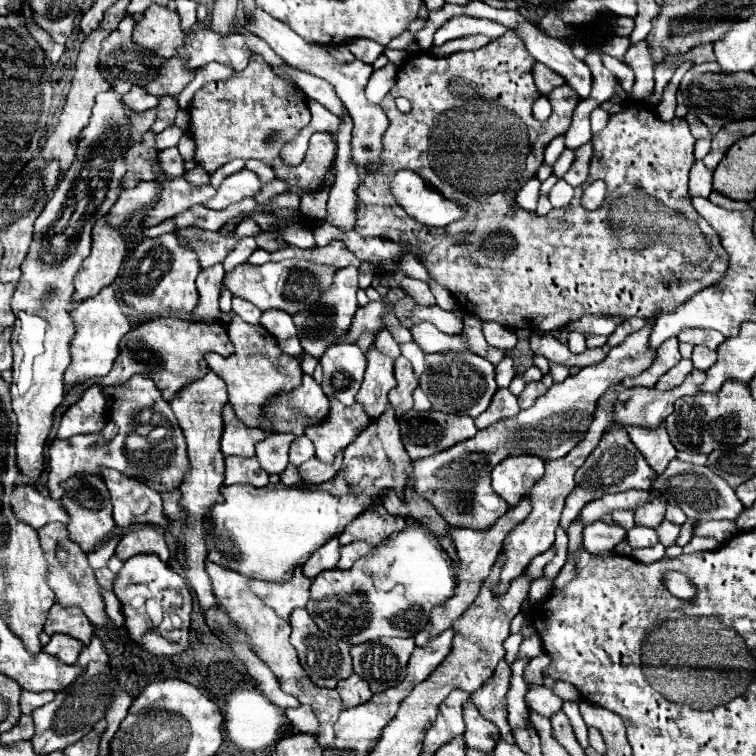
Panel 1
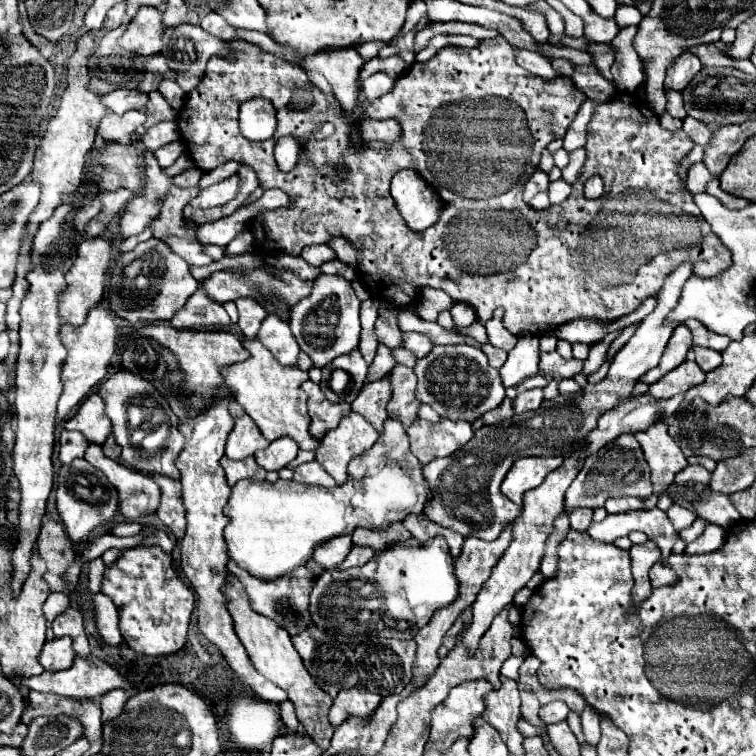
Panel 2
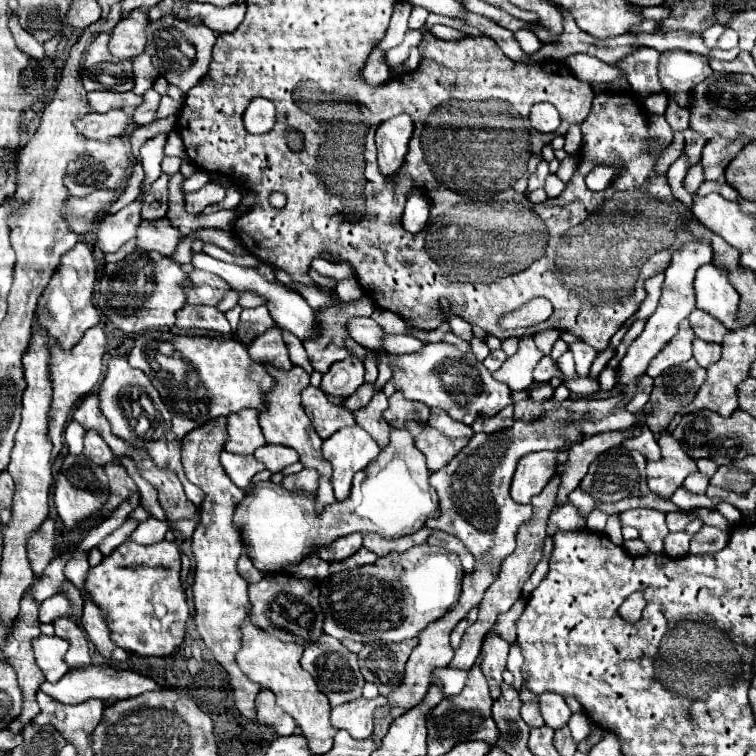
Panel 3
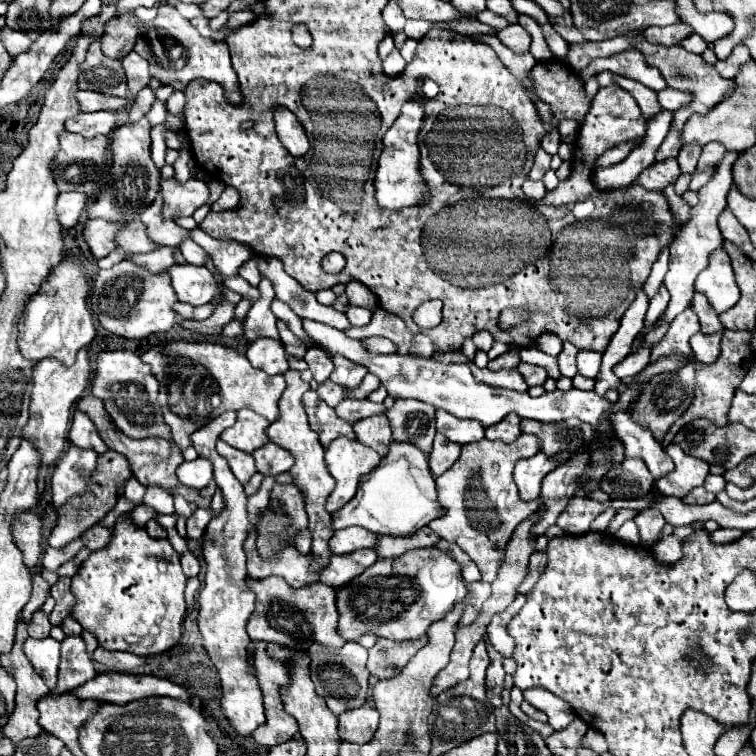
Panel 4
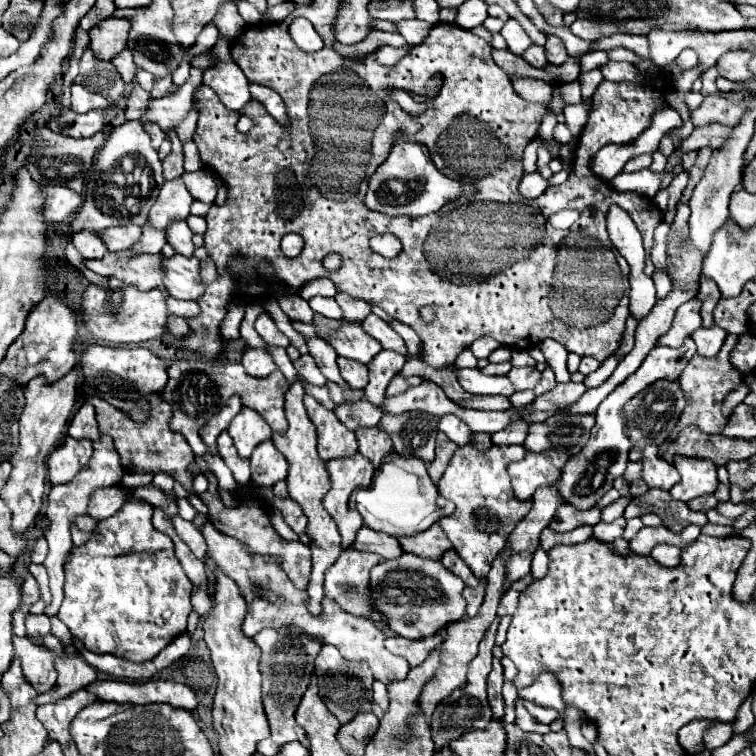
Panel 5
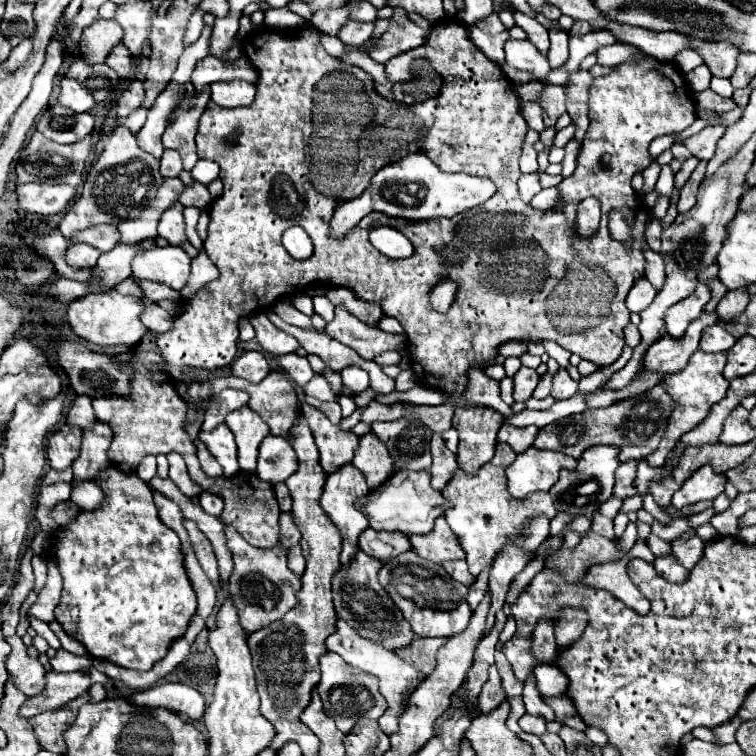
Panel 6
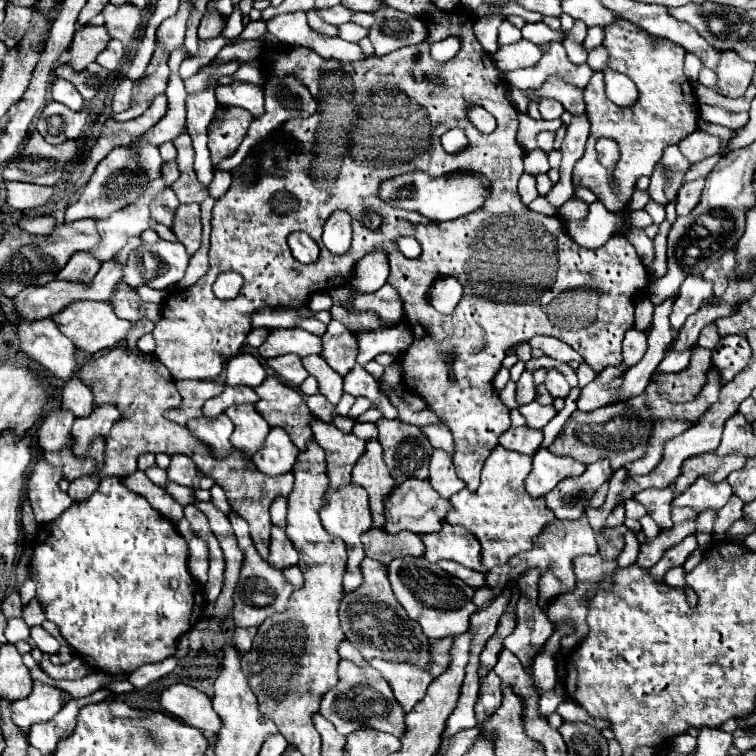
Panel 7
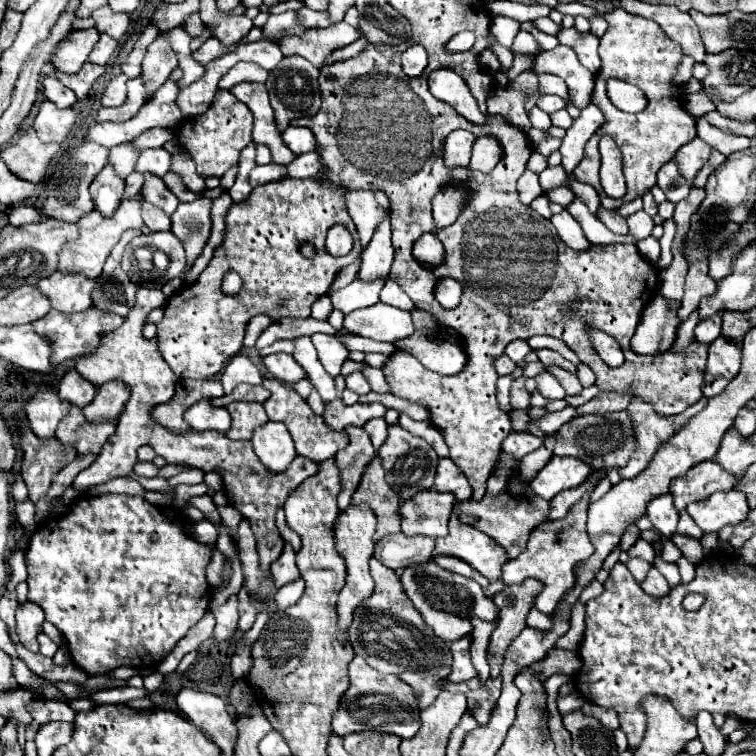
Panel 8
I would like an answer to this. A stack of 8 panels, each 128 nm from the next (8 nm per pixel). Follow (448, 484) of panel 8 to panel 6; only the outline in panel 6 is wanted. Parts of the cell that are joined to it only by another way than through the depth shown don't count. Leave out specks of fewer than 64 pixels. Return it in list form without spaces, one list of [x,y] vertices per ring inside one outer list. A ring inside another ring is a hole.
[[[438,432],[432,434],[432,466],[430,466],[430,476],[432,476],[432,488],[442,492],[446,488],[446,484],[456,476],[456,456],[444,446],[444,440],[440,438]]]

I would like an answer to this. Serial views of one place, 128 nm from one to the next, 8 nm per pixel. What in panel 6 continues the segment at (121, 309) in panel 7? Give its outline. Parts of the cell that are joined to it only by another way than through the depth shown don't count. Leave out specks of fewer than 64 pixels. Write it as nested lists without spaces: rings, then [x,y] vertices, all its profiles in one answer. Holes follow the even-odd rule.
[[[148,304],[146,310],[142,312],[140,320],[142,320],[142,324],[144,324],[150,332],[160,334],[160,332],[168,332],[168,328],[172,328],[174,316],[172,316],[170,312],[166,312],[166,310],[162,310],[158,304]]]

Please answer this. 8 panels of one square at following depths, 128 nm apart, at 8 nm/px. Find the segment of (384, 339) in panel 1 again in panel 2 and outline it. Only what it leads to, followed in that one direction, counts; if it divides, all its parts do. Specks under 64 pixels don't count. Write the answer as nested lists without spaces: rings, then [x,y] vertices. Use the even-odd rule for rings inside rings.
[[[378,346],[378,352],[376,352],[376,358],[368,370],[368,376],[366,376],[366,384],[368,382],[376,382],[380,378],[384,378],[392,368],[394,368],[394,358],[390,354],[390,348],[384,348],[384,346]]]

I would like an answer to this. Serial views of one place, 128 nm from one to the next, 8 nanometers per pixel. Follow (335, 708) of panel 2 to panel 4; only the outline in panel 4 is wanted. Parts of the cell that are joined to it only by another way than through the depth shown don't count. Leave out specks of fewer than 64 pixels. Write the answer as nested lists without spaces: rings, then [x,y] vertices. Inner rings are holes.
[[[368,704],[340,714],[338,720],[340,720],[338,734],[344,742],[366,744],[368,740],[372,740],[376,728],[378,728],[378,712],[372,710]]]

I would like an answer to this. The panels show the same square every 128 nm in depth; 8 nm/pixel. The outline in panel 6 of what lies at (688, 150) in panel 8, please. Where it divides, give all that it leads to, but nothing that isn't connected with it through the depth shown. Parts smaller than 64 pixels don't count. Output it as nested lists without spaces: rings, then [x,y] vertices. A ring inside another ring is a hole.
[[[708,126],[702,132],[684,140],[684,146],[690,150],[692,156],[700,160],[710,160],[716,150],[716,142],[722,138],[722,126]]]

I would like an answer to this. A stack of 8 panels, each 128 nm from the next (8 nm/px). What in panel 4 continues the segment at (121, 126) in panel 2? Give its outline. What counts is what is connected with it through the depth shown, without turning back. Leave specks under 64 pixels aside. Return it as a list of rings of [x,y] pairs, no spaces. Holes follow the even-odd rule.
[[[114,112],[78,114],[74,118],[68,118],[64,126],[68,132],[78,132],[84,138],[94,138],[98,134],[108,136],[112,130],[116,130],[116,118],[114,118]]]

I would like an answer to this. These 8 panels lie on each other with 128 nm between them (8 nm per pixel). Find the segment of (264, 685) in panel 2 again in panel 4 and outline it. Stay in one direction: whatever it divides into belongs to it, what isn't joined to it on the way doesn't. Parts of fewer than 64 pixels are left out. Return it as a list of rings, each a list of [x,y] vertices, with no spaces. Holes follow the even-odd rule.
[[[224,412],[218,418],[214,418],[204,428],[196,430],[192,434],[192,446],[198,450],[200,458],[206,458],[214,466],[214,480],[222,488],[226,508],[218,516],[212,518],[206,530],[206,542],[204,542],[204,560],[208,564],[204,588],[198,594],[198,626],[204,638],[204,648],[214,662],[220,680],[222,680],[222,700],[220,708],[226,716],[226,720],[232,724],[234,732],[240,736],[250,736],[260,724],[266,722],[264,718],[264,704],[262,704],[262,692],[258,686],[256,676],[250,674],[248,664],[248,644],[250,636],[246,634],[246,622],[250,614],[254,612],[254,592],[250,592],[246,584],[246,556],[242,550],[242,544],[246,540],[248,532],[248,518],[246,518],[246,494],[242,484],[232,474],[228,462],[216,452],[216,440],[220,434],[230,428],[236,422],[236,412]]]

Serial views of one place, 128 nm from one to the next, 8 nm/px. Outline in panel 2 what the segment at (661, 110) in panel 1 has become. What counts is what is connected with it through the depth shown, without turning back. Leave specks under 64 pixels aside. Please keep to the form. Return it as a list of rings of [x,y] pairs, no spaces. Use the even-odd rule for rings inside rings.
[[[684,52],[666,68],[664,86],[682,92],[700,70],[702,70],[702,64],[700,64],[698,56],[692,52]]]

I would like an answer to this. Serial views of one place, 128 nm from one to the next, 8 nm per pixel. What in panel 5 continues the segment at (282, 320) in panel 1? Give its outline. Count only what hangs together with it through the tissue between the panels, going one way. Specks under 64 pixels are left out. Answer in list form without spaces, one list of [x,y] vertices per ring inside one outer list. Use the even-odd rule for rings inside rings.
[[[248,348],[244,352],[242,366],[248,372],[248,376],[254,376],[254,378],[264,378],[276,370],[272,356],[266,350],[258,350],[258,348]]]

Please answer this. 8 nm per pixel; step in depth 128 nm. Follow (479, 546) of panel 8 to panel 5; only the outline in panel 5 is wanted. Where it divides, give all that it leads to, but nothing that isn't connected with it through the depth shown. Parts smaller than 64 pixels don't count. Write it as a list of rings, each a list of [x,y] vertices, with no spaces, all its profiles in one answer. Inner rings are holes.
[[[434,524],[432,528],[428,528],[428,532],[422,532],[416,536],[404,536],[400,538],[400,544],[404,552],[412,552],[420,558],[432,558],[432,560],[440,560],[444,552],[454,550],[452,542],[448,540],[440,524]]]

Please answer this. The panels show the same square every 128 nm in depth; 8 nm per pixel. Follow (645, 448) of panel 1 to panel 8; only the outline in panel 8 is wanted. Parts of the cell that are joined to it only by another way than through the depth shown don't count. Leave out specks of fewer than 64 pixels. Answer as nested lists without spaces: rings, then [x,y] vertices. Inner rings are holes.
[[[740,490],[732,492],[716,492],[712,498],[690,504],[688,514],[694,518],[702,532],[718,532],[728,524],[740,524],[748,516],[748,502],[746,494]]]

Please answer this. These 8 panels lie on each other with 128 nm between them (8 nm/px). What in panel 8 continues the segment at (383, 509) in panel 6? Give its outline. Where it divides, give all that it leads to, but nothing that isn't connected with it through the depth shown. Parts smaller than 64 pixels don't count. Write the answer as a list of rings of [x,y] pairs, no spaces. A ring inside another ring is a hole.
[[[436,490],[420,492],[420,496],[400,504],[402,532],[406,536],[446,536],[454,504],[456,498],[452,494],[440,494]]]

